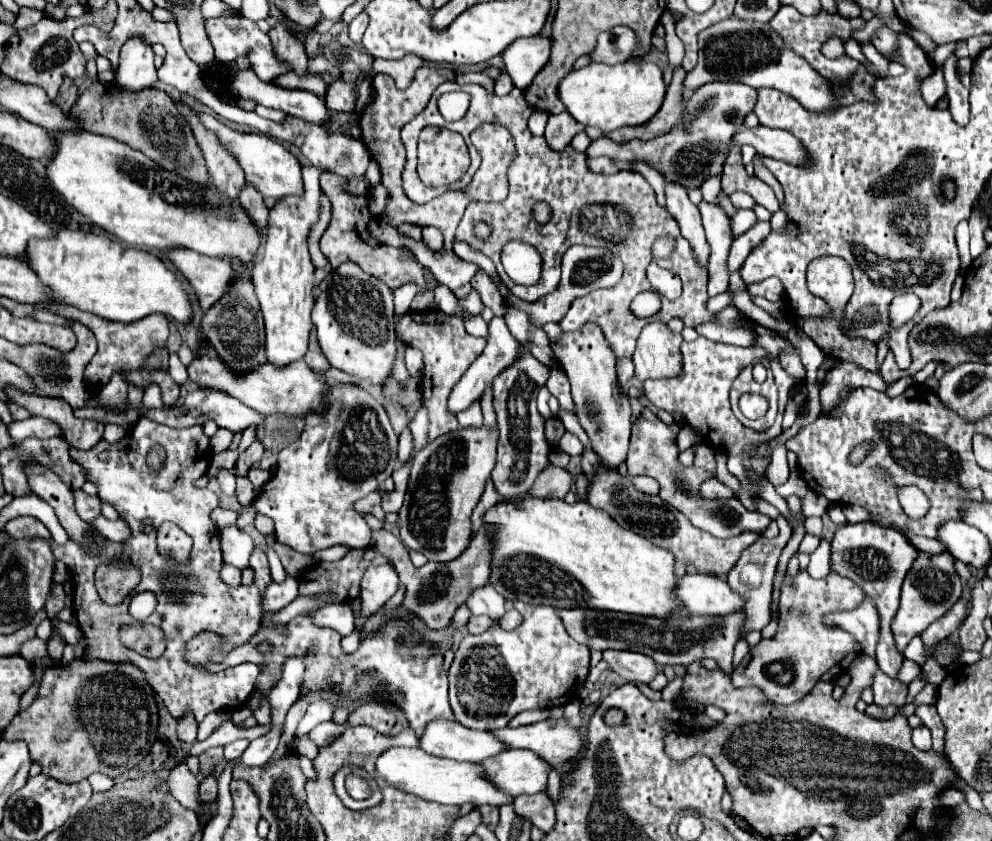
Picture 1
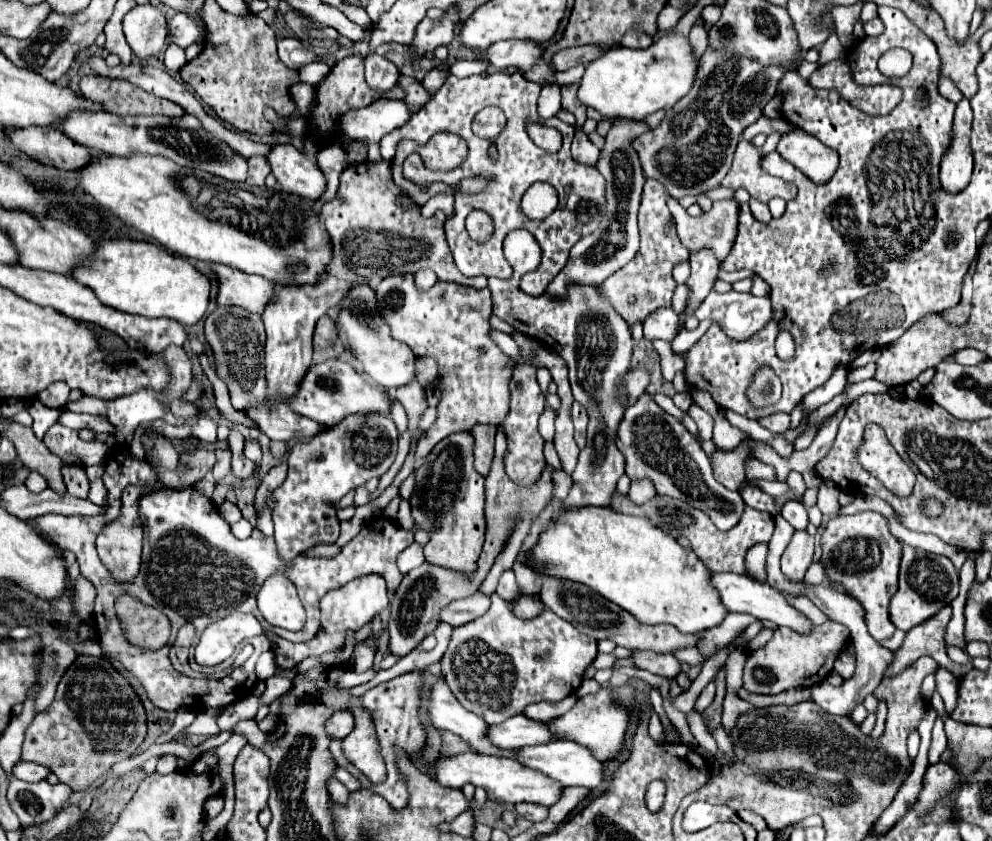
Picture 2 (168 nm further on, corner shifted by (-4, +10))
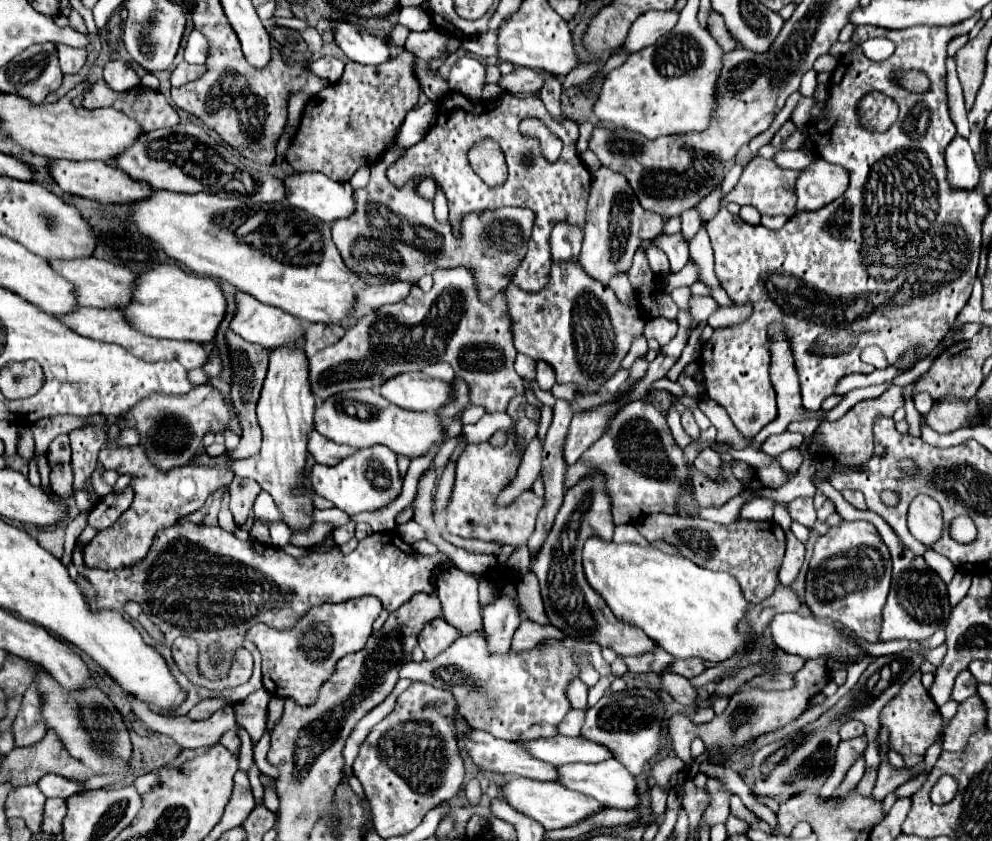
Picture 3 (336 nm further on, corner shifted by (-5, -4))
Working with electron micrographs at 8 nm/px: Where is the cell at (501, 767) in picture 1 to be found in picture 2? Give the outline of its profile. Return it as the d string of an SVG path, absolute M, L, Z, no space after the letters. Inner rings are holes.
M564 740L564 742L550 742L544 746L526 746L518 750L516 760L528 768L540 770L544 774L548 774L550 778L562 782L564 786L588 786L588 788L598 788L604 780L604 766L600 760L594 758L592 750L588 750L586 746L580 746L572 740Z

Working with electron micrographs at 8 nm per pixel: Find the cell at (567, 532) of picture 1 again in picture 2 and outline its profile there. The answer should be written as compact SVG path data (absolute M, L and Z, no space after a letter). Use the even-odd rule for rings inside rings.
M586 506L560 512L548 530L540 536L538 546L532 550L530 564L536 566L540 578L554 576L586 584L594 592L618 604L622 610L628 610L634 618L640 618L644 624L672 624L684 634L700 634L712 626L720 626L728 614L718 590L712 586L710 568L700 562L694 550L680 546L672 536L652 526L648 518L626 516L614 512L612 508Z

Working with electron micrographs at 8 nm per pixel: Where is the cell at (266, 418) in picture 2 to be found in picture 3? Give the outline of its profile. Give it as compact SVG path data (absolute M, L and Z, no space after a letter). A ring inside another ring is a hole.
M315 430L309 432L307 450L319 464L327 464L327 466L337 464L337 462L343 460L343 456L349 456L349 452L355 452L355 448L349 448L349 446L343 446L343 444L335 444L335 442L331 442L329 438L321 436Z

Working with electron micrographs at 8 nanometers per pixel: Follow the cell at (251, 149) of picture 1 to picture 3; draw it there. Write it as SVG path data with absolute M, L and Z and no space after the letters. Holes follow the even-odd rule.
M299 172L283 180L285 198L291 206L297 206L321 222L331 224L333 220L353 214L353 188L347 182L335 182L325 174Z

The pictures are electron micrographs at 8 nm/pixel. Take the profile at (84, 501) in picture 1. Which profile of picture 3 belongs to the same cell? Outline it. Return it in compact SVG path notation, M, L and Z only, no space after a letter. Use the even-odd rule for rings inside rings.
M61 464L61 468L51 470L51 488L63 500L73 494L73 470L69 464Z

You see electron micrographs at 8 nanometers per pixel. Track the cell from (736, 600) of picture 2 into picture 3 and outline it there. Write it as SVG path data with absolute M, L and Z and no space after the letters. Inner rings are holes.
M795 612L793 614L775 614L769 622L769 630L771 630L775 644L781 650L797 654L805 660L819 658L819 656L833 656L837 660L853 660L855 662L859 658L859 654L863 654L859 648L849 644L847 638L831 622L819 620L809 614L795 614Z

